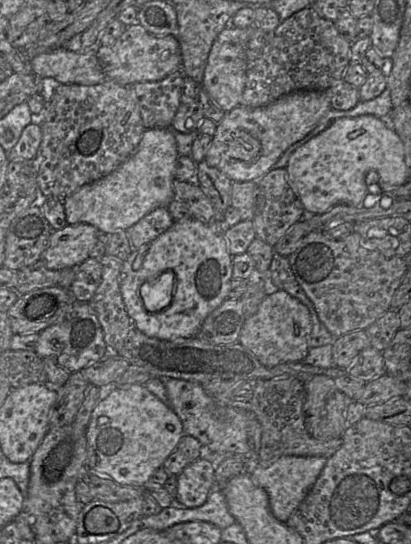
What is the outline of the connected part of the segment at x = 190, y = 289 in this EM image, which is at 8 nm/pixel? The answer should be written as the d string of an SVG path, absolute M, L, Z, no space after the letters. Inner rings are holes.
M224 214L223 221L205 223L195 218L174 221L172 226L155 240L134 249L123 262L119 274L119 286L128 315L136 327L148 337L160 340L174 340L178 337L191 338L197 335L206 317L228 298L232 279L232 255L227 248L225 238ZM172 271L175 274L175 287L171 304L159 312L148 312L140 296L141 286L155 280L162 273Z

